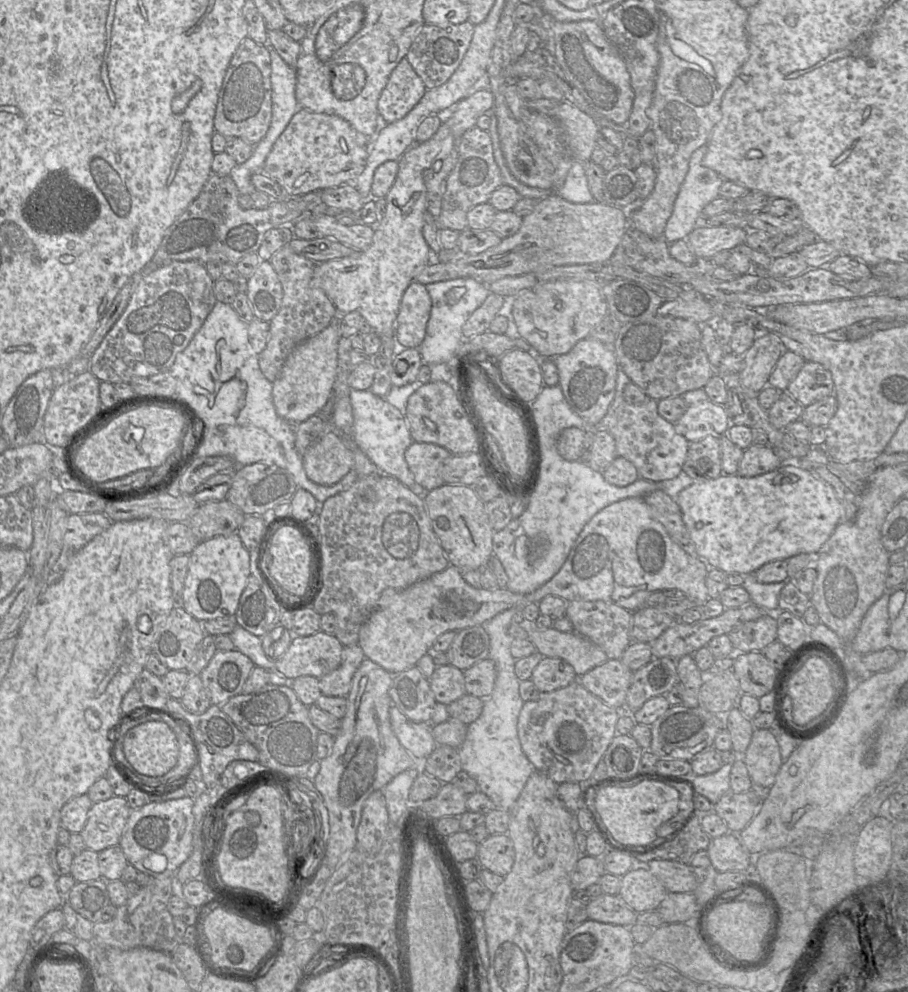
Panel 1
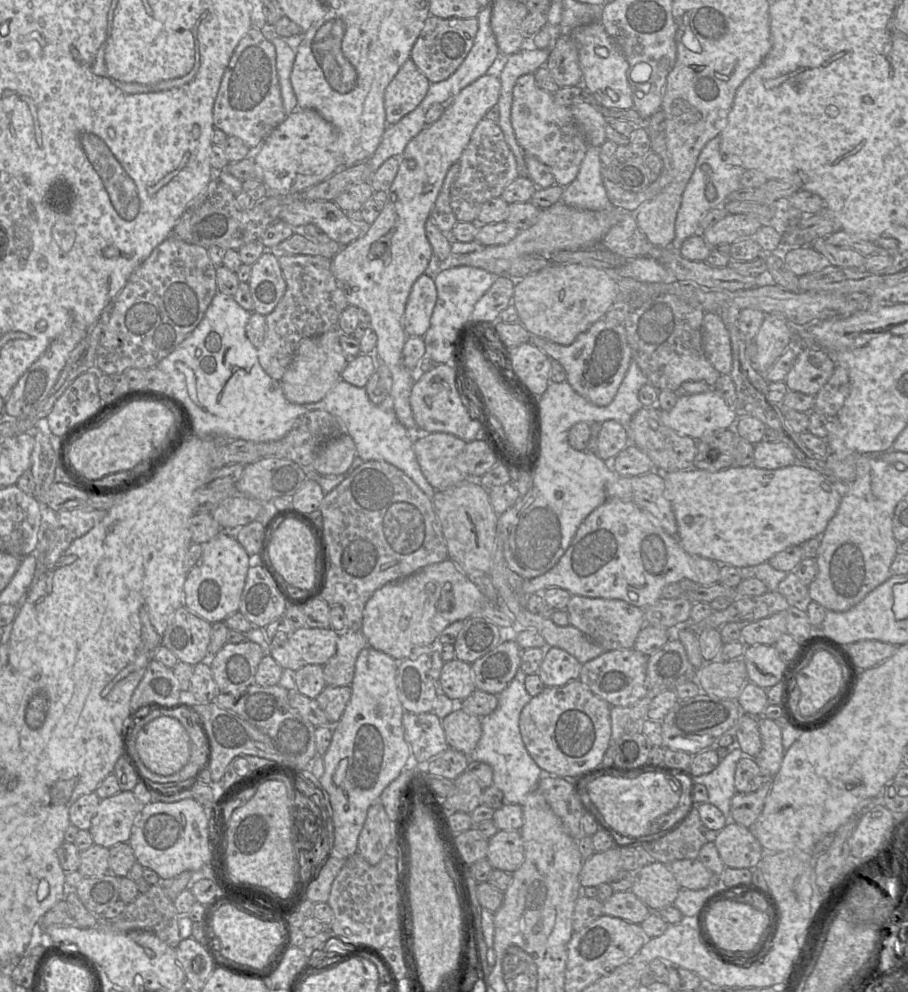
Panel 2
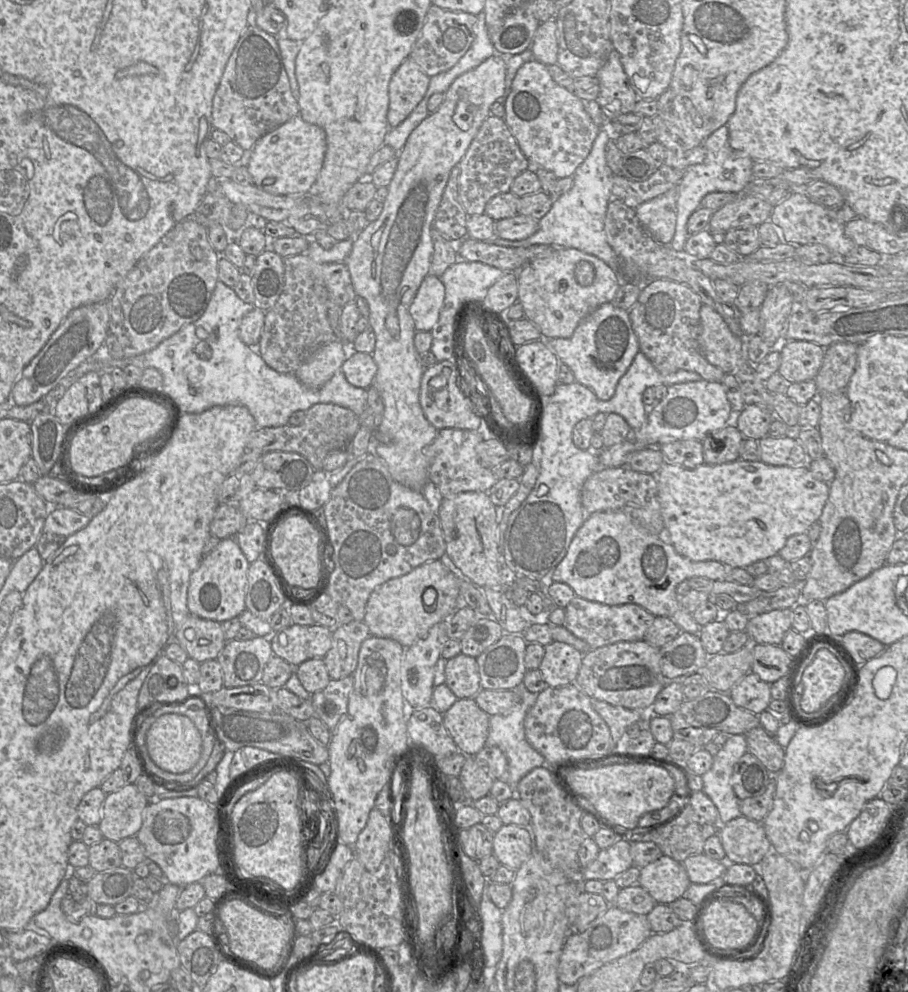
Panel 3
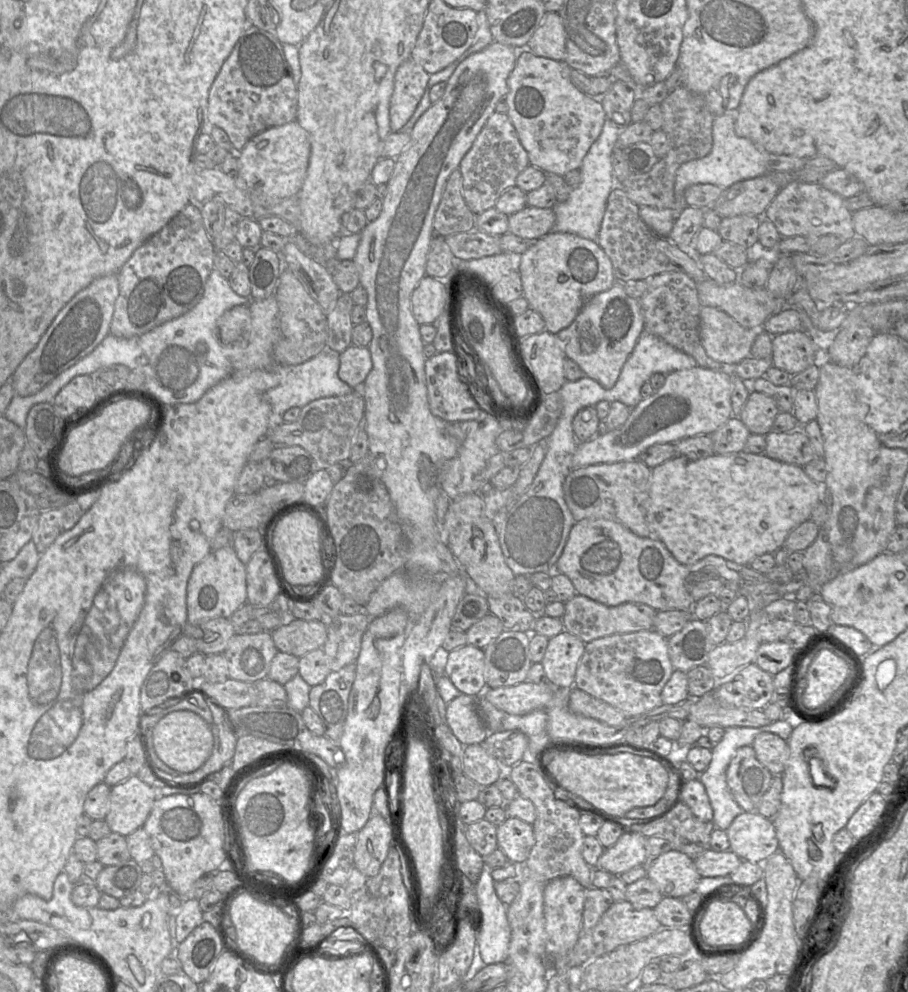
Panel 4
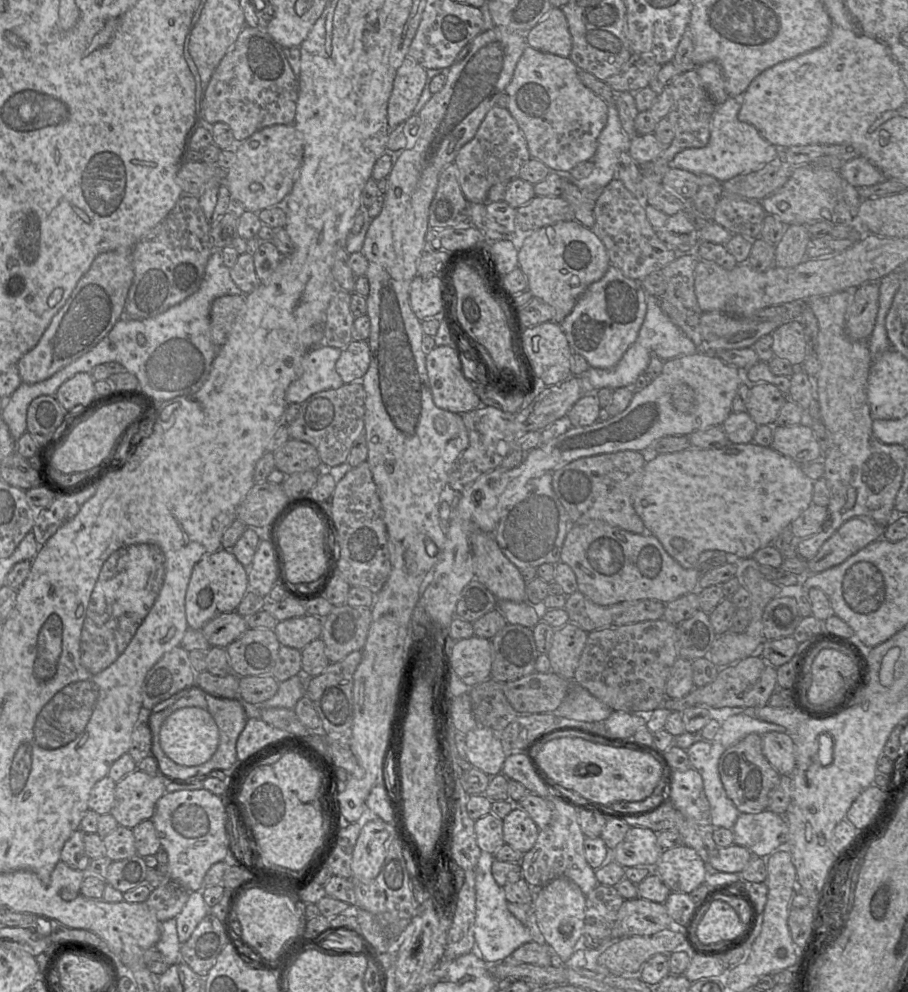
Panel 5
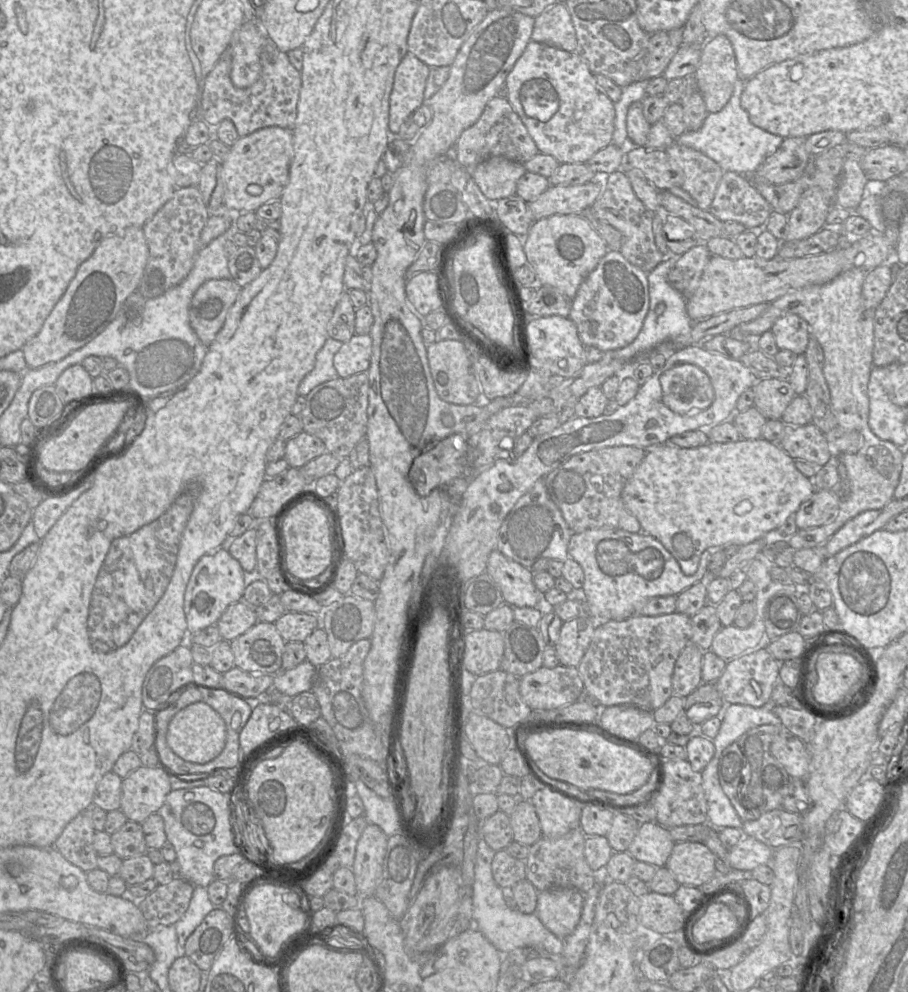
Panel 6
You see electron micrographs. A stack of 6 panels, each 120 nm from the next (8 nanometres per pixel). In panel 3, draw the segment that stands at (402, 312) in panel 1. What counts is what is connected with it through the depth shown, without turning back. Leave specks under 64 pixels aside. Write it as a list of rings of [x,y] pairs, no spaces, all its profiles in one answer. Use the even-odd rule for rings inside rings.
[[[429,273],[419,286],[409,312],[416,331],[429,331],[436,324],[445,298],[445,287],[440,277]]]

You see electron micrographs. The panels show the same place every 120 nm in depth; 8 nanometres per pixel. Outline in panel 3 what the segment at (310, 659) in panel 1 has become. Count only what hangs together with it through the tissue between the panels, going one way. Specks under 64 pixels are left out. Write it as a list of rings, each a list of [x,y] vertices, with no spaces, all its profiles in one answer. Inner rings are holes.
[[[292,623],[290,626],[265,635],[271,642],[273,654],[277,655],[293,666],[312,658],[324,658],[332,645],[332,630],[319,624],[300,625]]]

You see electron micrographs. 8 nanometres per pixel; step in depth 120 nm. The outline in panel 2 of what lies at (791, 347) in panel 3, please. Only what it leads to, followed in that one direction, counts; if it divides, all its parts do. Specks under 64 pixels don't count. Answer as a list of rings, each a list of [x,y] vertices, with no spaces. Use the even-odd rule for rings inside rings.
[[[805,347],[799,352],[784,382],[788,390],[815,396],[831,378],[835,364],[822,348]]]

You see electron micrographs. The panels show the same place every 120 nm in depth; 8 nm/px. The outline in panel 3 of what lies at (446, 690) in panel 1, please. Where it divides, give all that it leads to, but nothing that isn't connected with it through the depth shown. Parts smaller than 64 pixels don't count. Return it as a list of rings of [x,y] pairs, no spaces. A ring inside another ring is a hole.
[[[460,653],[446,660],[445,684],[458,699],[474,698],[482,689],[476,658]]]

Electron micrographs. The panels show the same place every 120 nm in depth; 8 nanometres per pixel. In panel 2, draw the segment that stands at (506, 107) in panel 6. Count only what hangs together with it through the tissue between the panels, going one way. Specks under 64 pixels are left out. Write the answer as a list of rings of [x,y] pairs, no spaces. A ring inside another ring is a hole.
[[[483,118],[474,129],[460,160],[460,171],[451,186],[450,204],[458,222],[476,222],[481,206],[501,196],[512,181],[519,177],[514,154],[505,141],[498,123]]]

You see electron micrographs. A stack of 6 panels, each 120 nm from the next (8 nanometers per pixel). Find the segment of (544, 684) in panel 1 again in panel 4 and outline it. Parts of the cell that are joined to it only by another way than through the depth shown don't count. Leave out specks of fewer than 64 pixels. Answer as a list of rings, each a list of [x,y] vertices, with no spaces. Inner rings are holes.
[[[563,630],[549,639],[541,663],[548,682],[553,687],[572,688],[575,683],[578,664],[585,650],[580,638]]]

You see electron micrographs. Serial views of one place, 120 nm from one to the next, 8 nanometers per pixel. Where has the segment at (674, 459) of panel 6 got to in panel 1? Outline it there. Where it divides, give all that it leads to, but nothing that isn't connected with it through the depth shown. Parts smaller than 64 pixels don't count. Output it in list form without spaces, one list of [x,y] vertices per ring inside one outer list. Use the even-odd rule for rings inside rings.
[[[781,464],[777,469],[754,477],[722,474],[718,478],[686,485],[676,502],[689,531],[692,551],[710,568],[727,574],[747,575],[763,565],[789,559],[797,554],[817,554],[842,522],[842,504],[831,485],[797,464]]]

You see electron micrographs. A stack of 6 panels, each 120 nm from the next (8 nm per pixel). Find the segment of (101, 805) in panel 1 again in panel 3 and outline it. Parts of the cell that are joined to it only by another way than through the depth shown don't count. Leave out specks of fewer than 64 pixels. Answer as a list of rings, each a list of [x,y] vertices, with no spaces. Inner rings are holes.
[[[135,783],[125,784],[107,793],[102,806],[102,819],[98,825],[104,838],[119,843],[124,838],[136,836],[143,823],[143,811],[148,804],[149,799],[141,793]]]

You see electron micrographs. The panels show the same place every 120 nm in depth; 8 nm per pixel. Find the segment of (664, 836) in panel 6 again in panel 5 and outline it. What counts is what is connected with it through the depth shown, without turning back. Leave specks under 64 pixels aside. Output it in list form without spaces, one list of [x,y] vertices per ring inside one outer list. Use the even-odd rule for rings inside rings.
[[[631,827],[624,840],[611,851],[610,858],[624,868],[653,868],[662,851],[656,832],[644,827]]]

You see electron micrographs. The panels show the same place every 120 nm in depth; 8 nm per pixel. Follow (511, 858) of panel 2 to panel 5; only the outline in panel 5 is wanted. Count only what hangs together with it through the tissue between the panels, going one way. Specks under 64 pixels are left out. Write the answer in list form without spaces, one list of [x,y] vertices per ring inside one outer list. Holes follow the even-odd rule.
[[[517,805],[503,819],[504,843],[523,854],[534,846],[539,831],[530,815]]]

